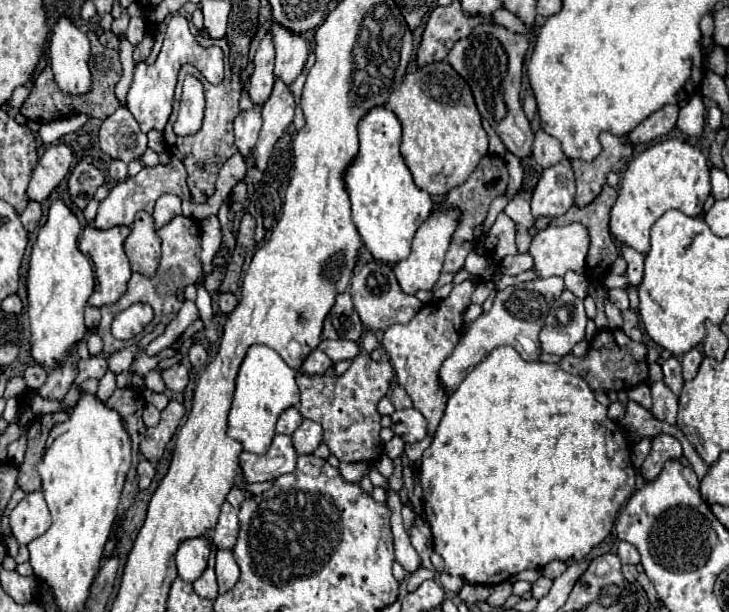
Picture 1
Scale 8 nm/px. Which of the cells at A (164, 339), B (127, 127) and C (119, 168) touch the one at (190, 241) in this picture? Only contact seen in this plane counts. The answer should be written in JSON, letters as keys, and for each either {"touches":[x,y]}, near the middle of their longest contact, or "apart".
{"A":{"touches":[176,315]},"B":"apart","C":"apart"}

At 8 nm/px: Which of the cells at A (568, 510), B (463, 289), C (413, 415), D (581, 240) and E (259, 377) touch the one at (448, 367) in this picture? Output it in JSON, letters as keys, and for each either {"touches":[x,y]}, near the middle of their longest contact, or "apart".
{"A":{"touches":[487,356]},"B":{"touches":[443,362]},"C":"apart","D":{"touches":[551,276]},"E":"apart"}

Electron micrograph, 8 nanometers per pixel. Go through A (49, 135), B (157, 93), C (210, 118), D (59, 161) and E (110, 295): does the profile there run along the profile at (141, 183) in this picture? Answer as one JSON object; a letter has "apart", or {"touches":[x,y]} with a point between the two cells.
{"A":"apart","B":"apart","C":{"touches":[186,173]},"D":"apart","E":{"touches":[111,226]}}

